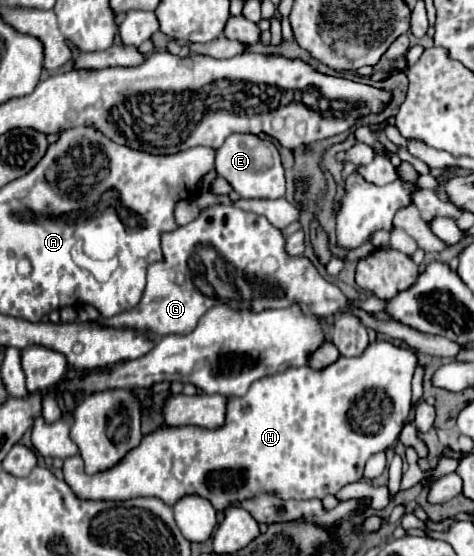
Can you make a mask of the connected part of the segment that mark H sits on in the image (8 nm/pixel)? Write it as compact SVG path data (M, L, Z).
M373 341L369 343L369 347L365 349L365 353L361 357L339 357L333 365L329 365L327 369L323 371L313 371L311 367L293 367L293 369L287 369L283 373L277 373L273 377L265 377L261 381L255 381L251 385L251 389L247 391L245 397L231 397L229 399L229 405L227 405L227 423L225 427L221 429L203 429L203 427L167 427L167 429L161 429L157 433L151 433L147 437L143 437L141 445L133 451L129 451L123 461L119 461L113 469L109 471L103 471L103 473L97 473L93 477L89 477L85 471L83 471L83 461L79 455L75 457L69 457L65 459L63 463L63 475L65 475L65 483L73 489L73 493L77 493L77 497L81 499L87 499L87 501L127 501L127 499L137 499L137 497L157 497L161 501L165 501L167 505L175 505L183 495L189 495L189 493L197 493L205 499L209 499L213 503L215 509L225 509L229 505L239 505L243 499L249 499L249 497L255 497L259 493L275 493L279 495L281 499L323 499L325 495L335 495L341 487L349 485L349 483L355 483L355 481L361 481L363 479L363 467L367 463L367 459L379 451L385 451L391 443L397 441L407 417L409 417L409 411L411 411L411 375L417 367L417 355L415 351L411 349L401 349L401 347L395 347L387 341Z

